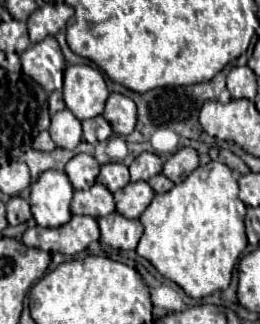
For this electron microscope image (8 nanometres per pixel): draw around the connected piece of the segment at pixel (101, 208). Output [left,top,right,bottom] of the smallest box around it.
[71,182,114,218]

